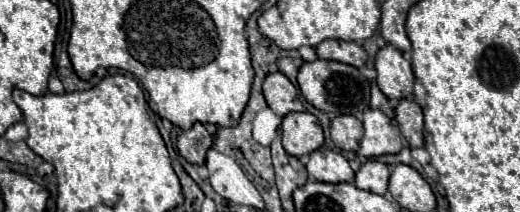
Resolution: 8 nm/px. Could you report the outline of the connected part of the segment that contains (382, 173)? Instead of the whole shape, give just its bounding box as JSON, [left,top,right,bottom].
[355,161,389,195]

